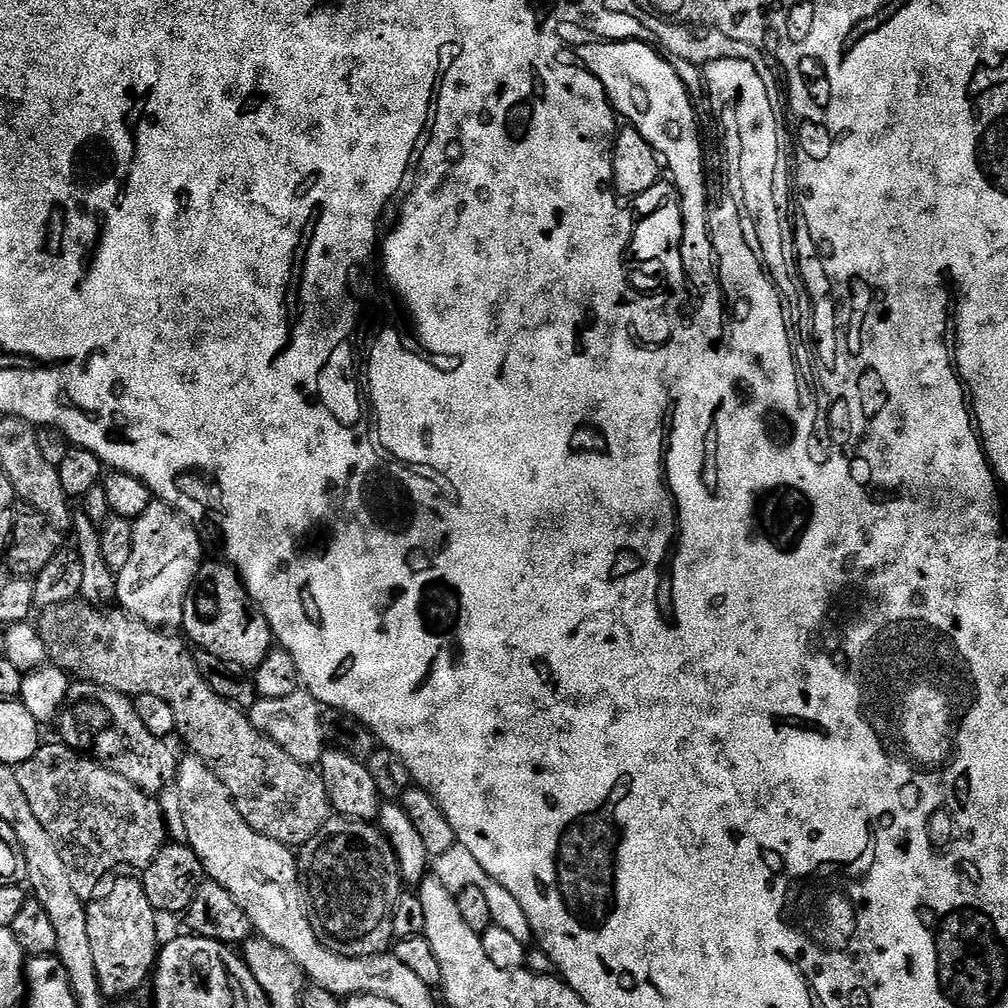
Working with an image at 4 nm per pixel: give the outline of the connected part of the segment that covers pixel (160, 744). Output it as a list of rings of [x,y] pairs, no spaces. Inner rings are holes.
[[[92,686],[87,691],[88,696],[82,697],[73,706],[72,712],[63,713],[64,725],[60,728],[64,735],[61,736],[63,743],[69,746],[77,743],[76,732],[72,729],[75,724],[80,728],[100,728],[90,749],[96,763],[114,770],[114,774],[126,778],[126,782],[134,782],[134,786],[146,793],[160,794],[163,788],[171,789],[176,783],[176,771],[180,765],[180,756],[171,748],[171,743],[158,739],[150,734],[150,730],[146,730],[146,726],[142,726],[135,703],[129,697],[109,688]]]

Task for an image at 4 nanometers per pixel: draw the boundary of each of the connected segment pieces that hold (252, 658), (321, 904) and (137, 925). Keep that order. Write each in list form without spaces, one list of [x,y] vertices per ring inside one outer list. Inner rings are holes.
[[[205,559],[201,563],[186,598],[182,632],[199,651],[214,654],[236,668],[255,670],[262,666],[266,654],[274,647],[272,627],[244,588],[244,579],[239,572],[220,560]]]
[[[333,814],[322,830],[318,830],[318,834],[314,834],[314,838],[307,840],[299,849],[298,867],[306,900],[310,905],[312,925],[326,947],[339,956],[350,958],[382,956],[393,947],[394,906],[405,883],[400,877],[398,858],[375,823]]]
[[[124,874],[111,881],[112,889],[108,893],[97,895],[87,905],[86,930],[90,933],[90,947],[94,953],[94,970],[98,970],[98,986],[109,1001],[116,1002],[121,998],[131,997],[140,987],[149,983],[156,967],[158,943],[156,944],[156,920],[158,914],[146,898],[146,890],[139,879],[132,874]]]

